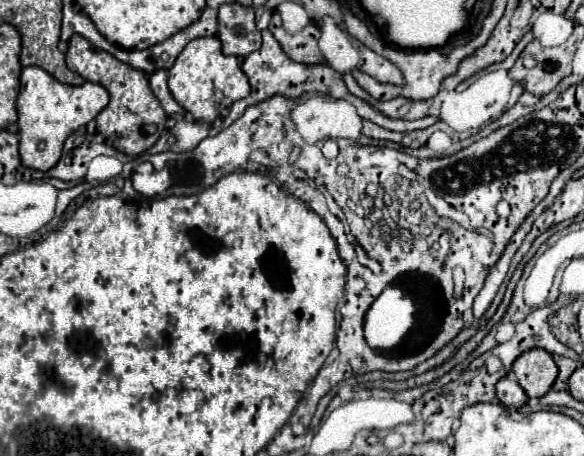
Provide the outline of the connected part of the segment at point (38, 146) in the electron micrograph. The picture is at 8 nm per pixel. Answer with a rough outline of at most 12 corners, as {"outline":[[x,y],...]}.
{"outline":[[20,73],[24,167],[52,169],[68,135],[108,105],[96,83]]}

